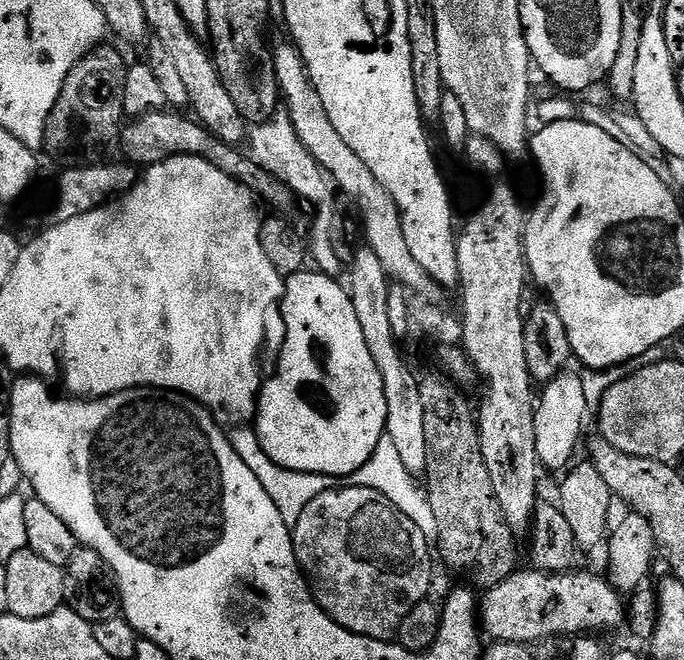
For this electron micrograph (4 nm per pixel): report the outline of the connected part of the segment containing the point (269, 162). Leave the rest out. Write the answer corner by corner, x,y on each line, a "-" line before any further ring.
282,106
270,119
255,123
248,132
249,144
248,155
252,160
262,166
267,173
278,178
299,199
303,201
305,199
315,205
314,220
310,226
310,238
308,237
308,254
311,261
313,258
315,262
313,265
319,271
328,277
339,279
343,275
344,265
342,266
342,260
334,246
335,191
316,159
302,146
301,139
298,138
297,131
294,130
288,108

